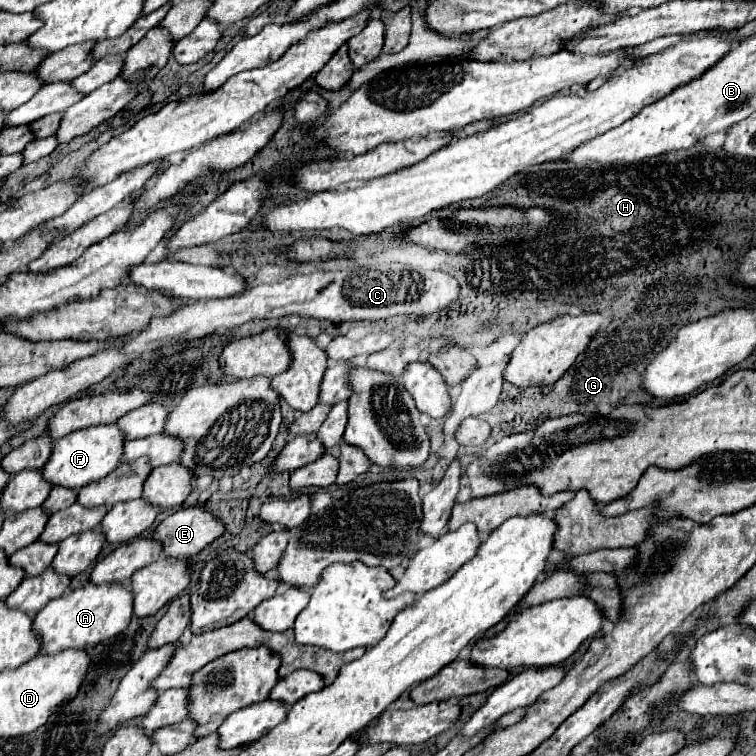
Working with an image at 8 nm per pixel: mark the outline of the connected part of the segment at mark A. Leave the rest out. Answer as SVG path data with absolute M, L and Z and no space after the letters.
M85 583L75 591L67 591L55 601L49 601L35 617L33 631L41 641L41 655L61 653L65 649L89 649L99 645L105 639L121 633L133 615L133 597L131 591L121 583L111 585L93 585Z

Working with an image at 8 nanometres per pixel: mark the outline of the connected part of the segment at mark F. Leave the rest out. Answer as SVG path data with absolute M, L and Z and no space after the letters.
M117 425L87 427L55 441L51 457L41 469L41 473L45 475L45 481L49 481L51 485L61 485L79 491L81 487L107 477L117 467L121 453L123 453L123 433L117 429Z

